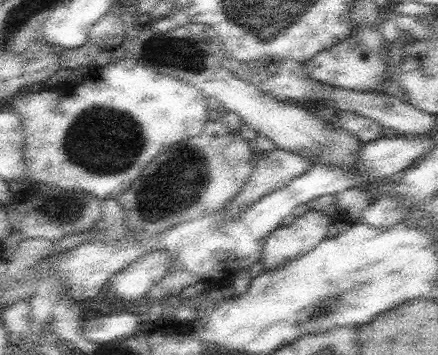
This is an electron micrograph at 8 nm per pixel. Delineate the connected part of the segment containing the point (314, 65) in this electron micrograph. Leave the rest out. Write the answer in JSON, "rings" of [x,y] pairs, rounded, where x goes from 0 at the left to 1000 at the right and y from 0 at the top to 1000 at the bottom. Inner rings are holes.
{"rings":[[[829,73],[758,135],[715,158],[708,172],[694,177],[694,194],[712,228],[726,228],[740,239],[808,256],[854,254],[858,242],[879,231],[877,206],[890,177],[890,155],[884,155],[877,138],[884,124],[884,113],[861,73],[854,79]]]}

